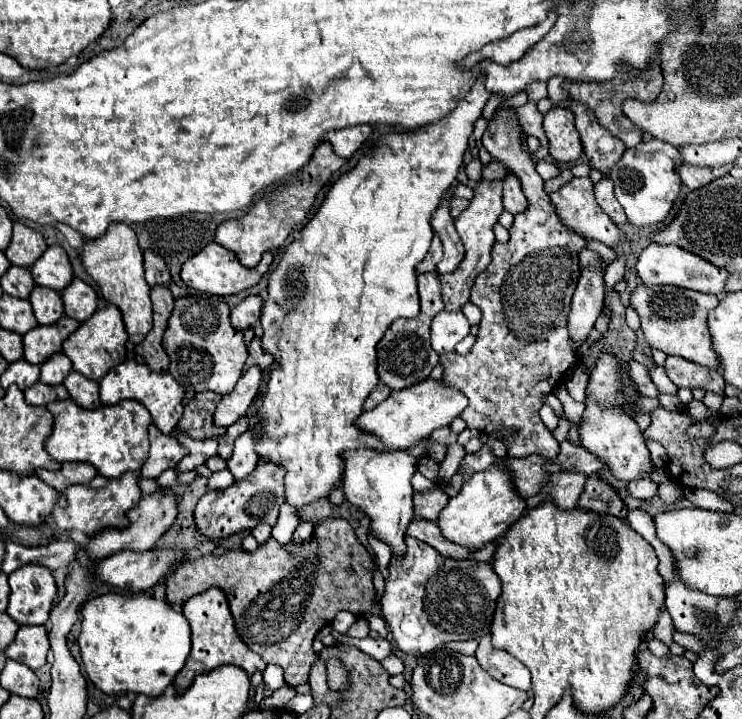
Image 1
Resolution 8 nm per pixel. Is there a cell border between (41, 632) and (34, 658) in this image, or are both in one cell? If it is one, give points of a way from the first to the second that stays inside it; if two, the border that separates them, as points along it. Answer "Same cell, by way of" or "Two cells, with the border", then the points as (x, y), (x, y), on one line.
Same cell, by way of (41, 649)

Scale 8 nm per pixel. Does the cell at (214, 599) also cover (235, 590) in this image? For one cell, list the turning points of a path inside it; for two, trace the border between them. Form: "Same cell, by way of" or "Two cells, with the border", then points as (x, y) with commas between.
Two cells, with the border (181, 609), (195, 595), (204, 593), (210, 588), (218, 587), (227, 596), (237, 635), (253, 653), (261, 656), (261, 659), (267, 664)

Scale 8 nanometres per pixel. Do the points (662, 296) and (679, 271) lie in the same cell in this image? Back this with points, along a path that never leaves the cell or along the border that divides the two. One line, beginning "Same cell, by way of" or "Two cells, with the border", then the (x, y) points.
Two cells, with the border (640, 282), (643, 282), (646, 286), (670, 285), (680, 287), (683, 289), (698, 291), (699, 293), (716, 295), (718, 298), (720, 298)

